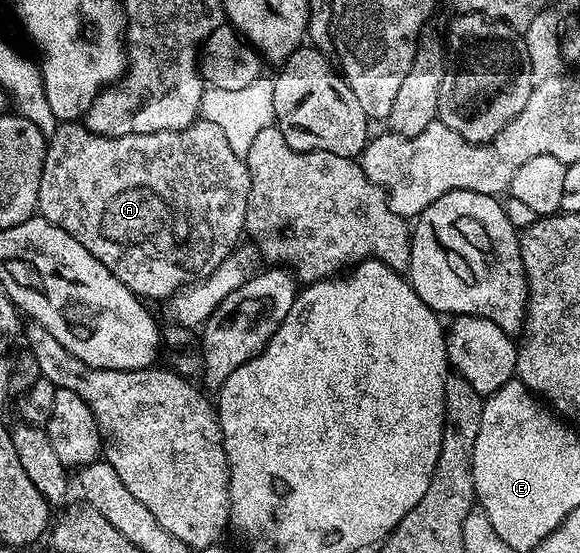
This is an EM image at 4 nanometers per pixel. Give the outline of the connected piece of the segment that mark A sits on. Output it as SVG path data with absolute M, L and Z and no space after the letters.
M198 120L187 128L179 128L178 130L108 138L102 134L91 132L80 121L75 121L60 123L56 132L48 135L43 172L39 180L37 208L40 217L47 219L48 222L59 228L63 228L63 232L75 236L75 240L79 240L79 244L83 244L83 248L87 248L87 252L91 252L93 258L100 260L124 286L131 288L133 294L145 300L150 300L149 298L162 298L163 300L176 294L181 287L189 286L191 283L205 278L211 272L215 272L215 268L219 268L219 264L223 264L225 257L242 241L245 217L247 216L248 195L249 170L245 166L245 159L235 156L235 152L231 152L231 144L227 144L222 130L215 124Z

